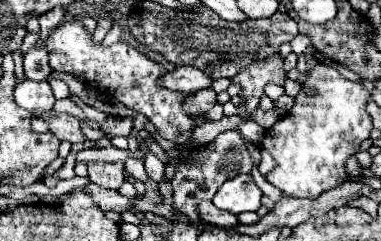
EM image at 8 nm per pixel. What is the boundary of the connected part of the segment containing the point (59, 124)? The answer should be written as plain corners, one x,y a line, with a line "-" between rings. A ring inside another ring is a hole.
50,112
50,114
36,114
36,118
42,118
48,122
48,132
52,132
58,140
66,142
82,142
82,130
78,126
78,120
70,114

